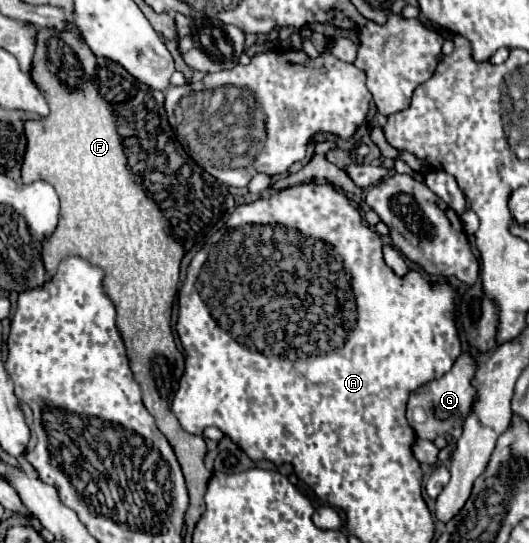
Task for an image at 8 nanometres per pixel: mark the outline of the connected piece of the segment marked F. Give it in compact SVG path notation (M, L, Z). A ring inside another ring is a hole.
M66 24L64 30L40 28L36 34L30 76L44 90L50 114L40 120L26 120L24 124L26 152L22 182L44 180L54 186L60 198L58 226L42 242L46 270L56 270L68 254L80 256L104 270L102 286L116 308L116 326L124 340L134 378L142 388L144 406L168 438L182 466L190 494L184 520L186 526L194 526L204 510L204 492L210 480L210 472L204 466L206 442L202 436L182 430L178 418L170 412L170 402L184 370L184 356L178 352L170 332L170 306L178 290L184 246L170 236L170 220L148 198L138 176L130 170L116 118L94 82L98 58L80 38L72 24Z

